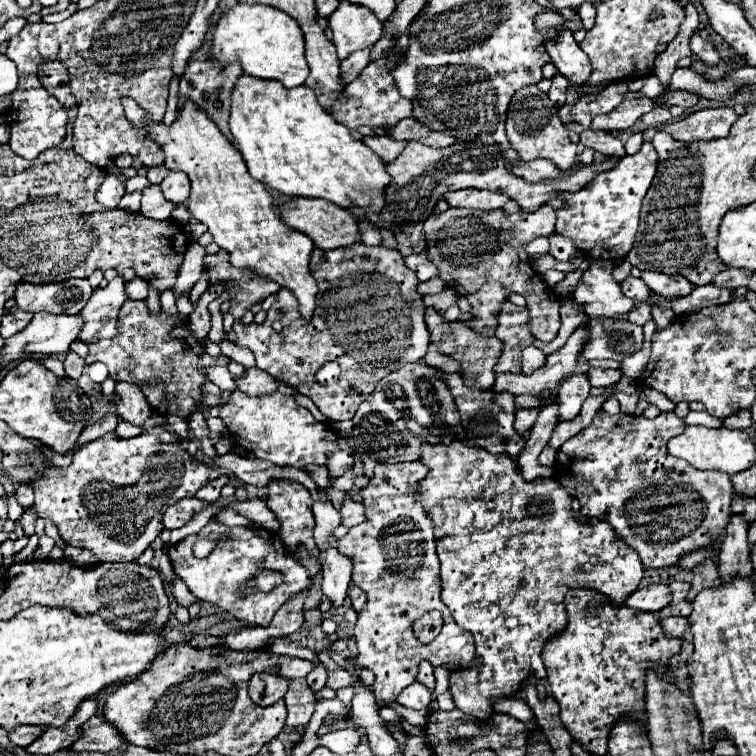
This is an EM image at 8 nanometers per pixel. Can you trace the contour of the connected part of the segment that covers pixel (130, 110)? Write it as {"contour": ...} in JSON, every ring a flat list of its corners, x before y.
{"contour":[[123,99,123,107,125,107,125,113,127,113,127,119,137,125,137,127,143,127,143,119,147,117,147,113,131,99]]}

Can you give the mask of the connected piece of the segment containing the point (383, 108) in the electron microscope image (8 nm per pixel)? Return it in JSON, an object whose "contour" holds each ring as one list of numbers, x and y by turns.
{"contour":[[397,39,395,43,385,51,385,55,381,55,379,59,371,61,363,73,345,87,343,95,329,107,329,113,333,115,333,119,337,123,343,123,347,125,349,129,357,131,361,125,369,125,369,127,393,127,397,125,401,119,405,117,411,117,413,113,413,105,409,99,405,99,399,91,397,91,397,85,395,85,395,79,391,75,391,69,397,67,399,61,403,61,405,53,397,49]]}

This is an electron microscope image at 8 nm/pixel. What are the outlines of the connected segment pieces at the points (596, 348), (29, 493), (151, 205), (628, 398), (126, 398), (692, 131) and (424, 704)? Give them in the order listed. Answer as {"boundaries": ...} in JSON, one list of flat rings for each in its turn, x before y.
{"boundaries":[[[591,319,587,321,589,325,589,341,585,341,581,355,585,359,615,359,623,361,625,357,637,353,643,347,643,327,629,323,627,319]],[[25,483,17,485,15,499,17,499,17,503,19,503,23,509,29,509,31,503,33,503,33,489,31,489,31,485,25,485]],[[147,185,141,193,143,193,143,199,141,199,141,215,143,217,155,219,155,221,163,221,163,219,171,217,175,203,167,203,167,199,163,199,159,185]],[[615,393,613,397,617,397,621,401,621,411,623,413,635,413,635,407,637,407,637,401,639,401,639,395,637,393,631,393,631,395]],[[119,381,115,385,113,399,115,399,115,413,133,425,143,425,151,417,151,407,143,391,139,391,135,383]],[[723,105,723,107,691,113,689,117,671,123,671,127,661,127,661,129,671,133,675,139,683,143,693,143,693,141,711,141,711,139,727,137,735,121,737,121,737,113,731,107]],[[415,681,415,683,411,683,411,687,405,687,403,693,399,693,395,701,399,705,403,705,403,707,419,711,419,709,427,709,429,707,431,693,429,693,429,689,423,683]]]}

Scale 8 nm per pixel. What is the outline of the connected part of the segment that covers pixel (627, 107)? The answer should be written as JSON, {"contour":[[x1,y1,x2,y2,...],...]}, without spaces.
{"contour":[[625,99,611,113,597,115,591,123,593,131,623,131,629,129,641,115,655,107,651,99]]}

